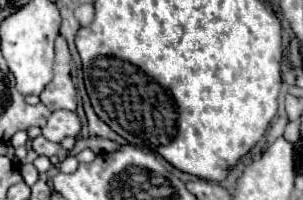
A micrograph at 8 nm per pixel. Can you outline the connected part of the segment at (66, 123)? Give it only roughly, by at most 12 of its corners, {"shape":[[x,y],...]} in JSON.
{"shape":[[53,111],[43,137],[61,143],[77,137],[81,121],[75,111]]}

